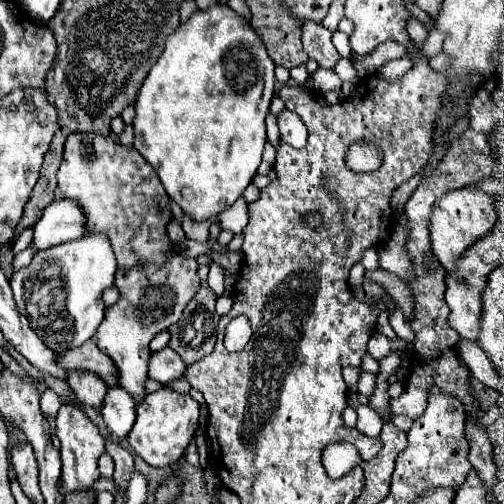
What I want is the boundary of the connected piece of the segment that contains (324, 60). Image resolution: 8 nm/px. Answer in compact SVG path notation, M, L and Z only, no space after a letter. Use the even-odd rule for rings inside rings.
M306 21L302 25L302 43L308 57L314 59L322 69L334 69L334 65L342 59L336 47L332 45L332 33L320 23Z

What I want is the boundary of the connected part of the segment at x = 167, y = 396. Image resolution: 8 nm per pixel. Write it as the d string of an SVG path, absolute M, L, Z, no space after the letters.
M160 389L146 395L136 407L136 423L128 435L130 447L152 467L166 467L178 461L190 445L198 427L198 401L190 395L180 395L170 389Z

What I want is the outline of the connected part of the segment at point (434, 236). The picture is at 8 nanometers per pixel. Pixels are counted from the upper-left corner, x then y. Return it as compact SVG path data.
M460 187L452 189L446 193L442 199L438 199L432 207L432 217L430 217L430 239L432 239L432 249L434 255L438 257L440 265L446 271L454 269L456 259L480 237L484 237L496 223L498 213L496 213L496 203L490 195L482 193L478 187Z

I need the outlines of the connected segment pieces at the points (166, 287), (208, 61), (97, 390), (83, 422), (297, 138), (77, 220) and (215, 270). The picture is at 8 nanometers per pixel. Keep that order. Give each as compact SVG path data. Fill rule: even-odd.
M180 251L172 253L168 265L156 269L156 265L140 265L130 271L118 271L114 285L120 291L120 299L106 309L106 317L96 331L96 345L104 351L118 369L118 383L132 397L144 397L144 383L148 379L148 361L152 357L150 341L160 331L174 325L184 307L200 289L196 259L184 257Z
M214 5L208 11L196 11L186 23L180 25L180 29L176 29L176 33L172 37L168 37L164 53L160 55L160 59L154 63L154 67L150 69L148 77L144 79L138 97L136 97L136 115L134 115L134 147L138 149L138 153L154 167L154 171L158 173L166 193L170 195L172 201L176 201L180 205L180 209L192 217L192 221L200 223L200 221L208 221L210 217L218 215L220 211L224 211L226 207L234 205L234 201L242 195L242 191L250 185L252 177L258 171L258 165L262 161L262 151L264 151L264 143L266 143L266 111L270 107L270 99L274 95L274 65L272 59L268 57L260 37L254 33L254 29L250 25L244 23L242 17L238 17L230 7L226 5Z
M70 373L68 385L74 389L80 403L94 409L102 407L102 401L106 397L106 385L104 381L100 381L100 377L94 377L94 373Z
M62 405L56 417L56 435L62 441L60 455L62 455L62 477L60 489L64 495L80 493L80 491L94 491L94 483L100 479L98 471L98 457L106 453L104 437L98 433L98 427L86 417L86 413L78 405Z
M282 109L282 113L278 115L278 127L280 127L280 137L288 145L292 145L296 149L300 149L300 147L306 145L308 131L306 131L304 123L300 121L300 117L296 117L292 111Z
M58 199L44 209L42 219L34 225L34 253L74 241L84 233L84 213L68 199Z
M210 263L210 277L208 277L208 285L210 289L220 297L224 293L224 279L226 279L226 269L218 263Z

